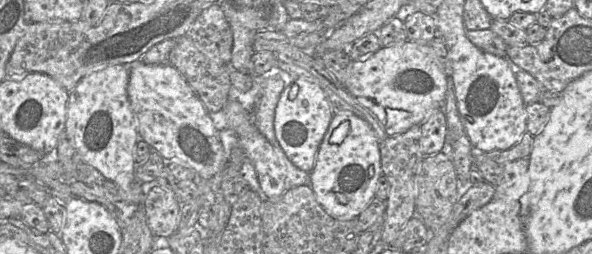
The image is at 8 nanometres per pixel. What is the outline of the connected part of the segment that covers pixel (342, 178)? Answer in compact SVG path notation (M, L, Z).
M351 112L334 114L310 172L310 187L318 203L336 219L355 219L376 197L382 174L380 141L368 121Z

